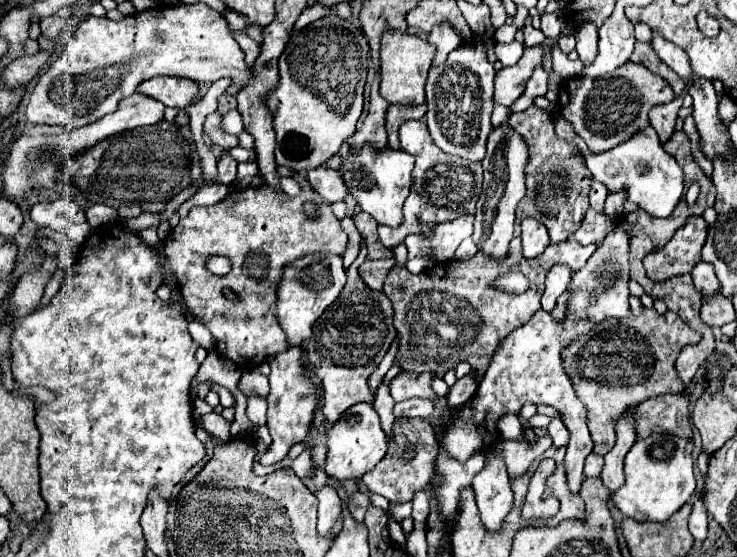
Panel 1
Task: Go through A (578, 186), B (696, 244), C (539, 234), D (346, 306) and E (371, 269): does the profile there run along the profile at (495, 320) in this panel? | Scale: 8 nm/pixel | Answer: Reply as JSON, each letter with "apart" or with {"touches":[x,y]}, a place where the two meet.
{"A":{"touches":[560,241]},"B":"apart","C":{"touches":[529,257]},"D":{"touches":[393,312]},"E":{"touches":[385,277]}}

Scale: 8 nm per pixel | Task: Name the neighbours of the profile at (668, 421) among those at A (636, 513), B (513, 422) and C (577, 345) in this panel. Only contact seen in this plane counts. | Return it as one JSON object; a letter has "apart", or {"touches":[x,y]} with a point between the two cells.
{"A":{"touches":[666,433]},"B":"apart","C":{"touches":[661,394]}}

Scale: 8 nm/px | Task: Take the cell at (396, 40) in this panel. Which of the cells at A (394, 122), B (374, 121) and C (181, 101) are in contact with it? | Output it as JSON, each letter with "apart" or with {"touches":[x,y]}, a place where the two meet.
{"A":{"touches":[407,105]},"B":{"touches":[380,92]},"C":"apart"}

